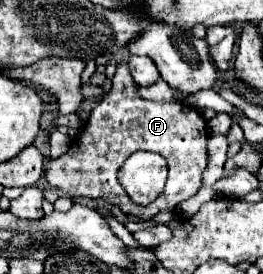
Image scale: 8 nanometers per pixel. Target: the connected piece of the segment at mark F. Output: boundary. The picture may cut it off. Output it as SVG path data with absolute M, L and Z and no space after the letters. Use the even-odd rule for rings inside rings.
M126 61L118 63L116 73L112 77L112 91L108 95L104 95L104 99L92 109L84 131L74 141L74 147L78 147L78 151L68 151L60 159L50 159L48 161L46 179L52 187L64 191L68 197L72 197L72 195L82 195L82 197L90 197L90 199L102 197L102 199L118 205L124 213L138 215L142 219L148 219L150 215L154 215L162 209L174 211L174 207L178 203L192 197L202 187L202 173L206 171L206 165L208 165L208 155L206 155L208 127L206 127L206 121L204 121L202 113L194 107L188 107L188 105L176 103L176 101L148 101L148 99L142 99L138 95L138 89L140 87L136 85L136 81L132 79L132 75L128 71L128 63ZM138 149L160 153L168 161L168 169L170 169L168 183L166 183L166 189L164 189L162 197L158 201L154 201L150 207L136 207L128 199L128 195L124 195L124 187L118 183L118 169Z

